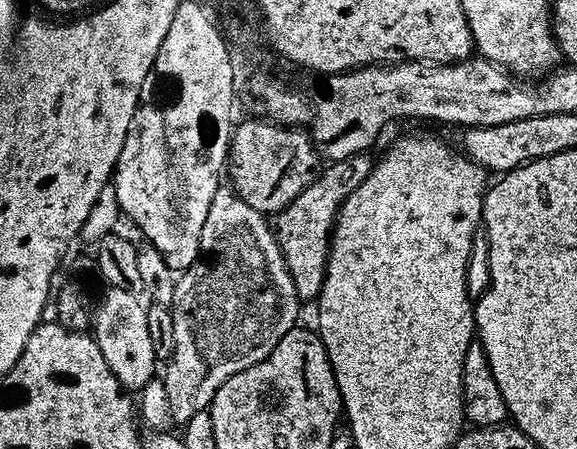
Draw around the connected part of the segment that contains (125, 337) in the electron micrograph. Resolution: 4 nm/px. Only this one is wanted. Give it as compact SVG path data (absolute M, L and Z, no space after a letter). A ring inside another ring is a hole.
M107 286L104 291L101 303L93 310L92 336L119 383L125 390L136 393L157 374L158 360L150 334L147 306L139 296L124 289Z

